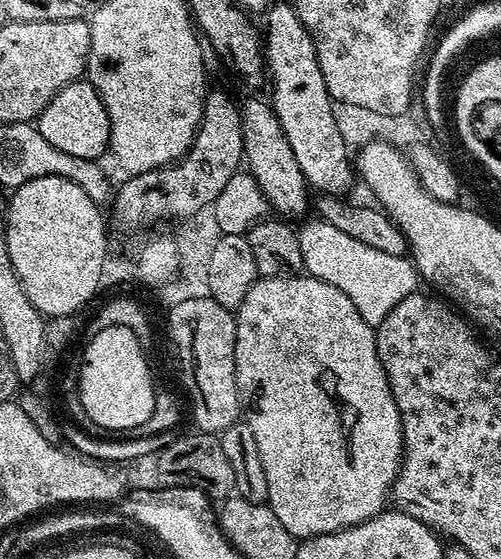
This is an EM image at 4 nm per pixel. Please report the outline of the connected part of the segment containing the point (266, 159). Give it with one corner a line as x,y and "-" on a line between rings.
251,99
240,106
240,115
243,154
248,172
257,181
264,197
276,214
287,219
293,218
291,215
299,216
306,211
307,207
309,209
309,186
273,108
266,100

